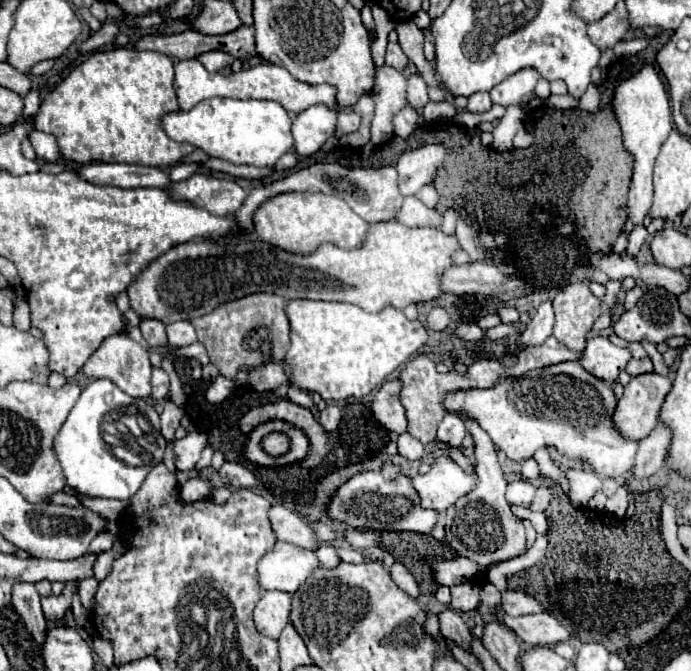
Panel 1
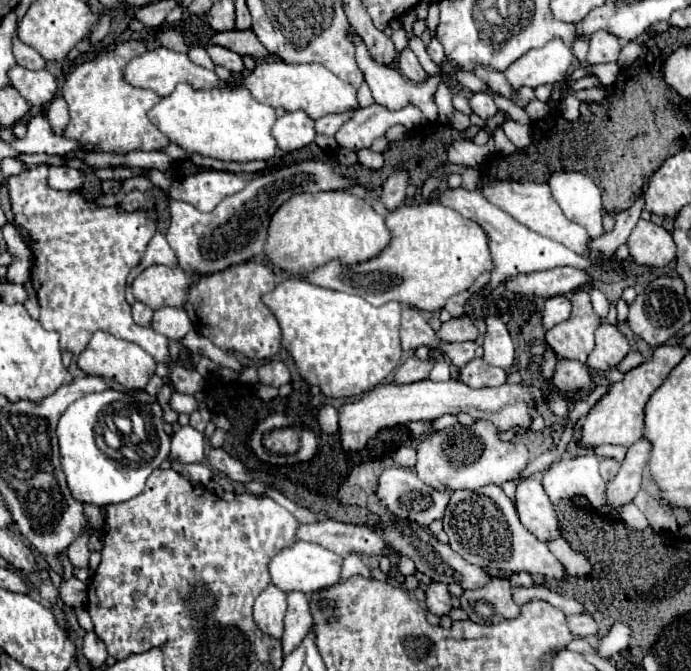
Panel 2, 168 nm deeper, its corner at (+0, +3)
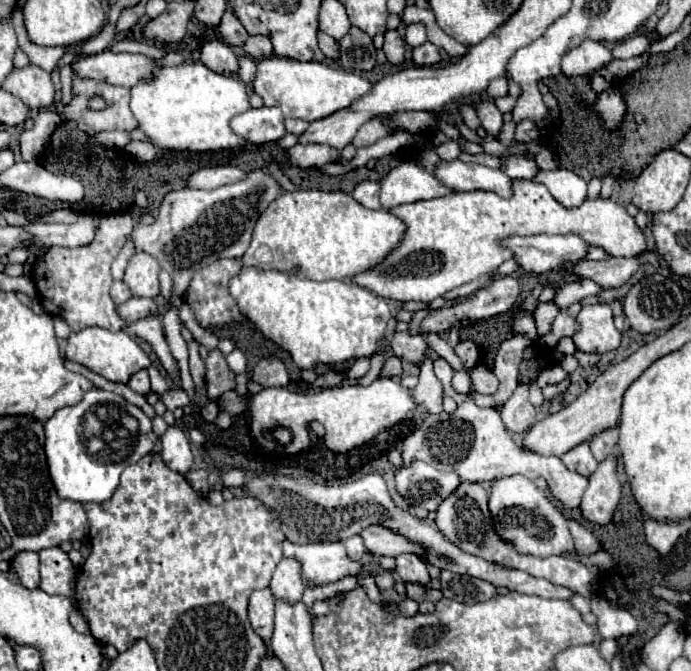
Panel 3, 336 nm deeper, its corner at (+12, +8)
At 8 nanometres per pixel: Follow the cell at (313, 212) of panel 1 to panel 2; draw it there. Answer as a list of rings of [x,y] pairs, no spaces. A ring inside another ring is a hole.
[[[300,193],[288,199],[274,215],[268,227],[264,257],[268,263],[286,275],[306,275],[330,261],[356,265],[374,259],[392,239],[384,217],[378,215],[364,199],[350,193]]]

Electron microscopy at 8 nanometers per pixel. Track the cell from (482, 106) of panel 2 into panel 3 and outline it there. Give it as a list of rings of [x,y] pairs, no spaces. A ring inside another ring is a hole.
[[[480,100],[478,104],[474,104],[474,110],[476,110],[476,114],[478,114],[480,122],[482,122],[482,128],[488,134],[496,136],[500,132],[500,128],[502,128],[502,114],[500,114],[500,110],[490,100]]]

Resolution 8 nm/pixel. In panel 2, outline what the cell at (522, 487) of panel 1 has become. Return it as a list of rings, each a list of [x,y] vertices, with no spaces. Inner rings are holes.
[[[526,477],[518,481],[516,487],[516,513],[520,523],[542,543],[560,539],[560,521],[554,511],[552,501],[548,499],[540,477]]]

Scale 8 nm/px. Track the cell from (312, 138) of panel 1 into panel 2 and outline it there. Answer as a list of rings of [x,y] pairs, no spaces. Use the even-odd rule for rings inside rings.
[[[292,111],[284,113],[276,119],[272,127],[272,137],[278,143],[278,149],[290,153],[296,149],[302,149],[310,145],[316,137],[314,131],[314,119],[304,115],[304,111]]]

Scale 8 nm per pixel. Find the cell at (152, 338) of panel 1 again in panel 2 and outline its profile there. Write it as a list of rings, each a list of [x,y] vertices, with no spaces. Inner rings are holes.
[[[134,301],[132,303],[132,317],[140,325],[150,325],[150,321],[152,321],[152,309],[148,305],[140,303],[140,301]]]

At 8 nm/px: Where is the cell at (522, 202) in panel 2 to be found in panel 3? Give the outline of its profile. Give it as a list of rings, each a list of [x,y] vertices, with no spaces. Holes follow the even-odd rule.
[[[460,160],[454,162],[438,162],[436,178],[456,192],[494,192],[500,198],[512,198],[512,178],[508,178],[502,170],[480,166],[480,164],[464,164]]]

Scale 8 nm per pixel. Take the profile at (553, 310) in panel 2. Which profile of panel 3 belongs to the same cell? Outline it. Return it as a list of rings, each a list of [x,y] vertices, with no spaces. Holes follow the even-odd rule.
[[[574,280],[574,282],[566,282],[564,286],[560,286],[552,302],[554,302],[558,308],[566,310],[566,308],[570,308],[574,302],[580,302],[580,300],[586,298],[586,296],[598,294],[600,290],[602,290],[602,286],[598,286],[598,284],[592,282],[592,280]]]

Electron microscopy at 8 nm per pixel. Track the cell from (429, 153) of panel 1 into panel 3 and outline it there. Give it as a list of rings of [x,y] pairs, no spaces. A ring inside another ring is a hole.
[[[360,182],[354,190],[354,200],[358,200],[364,208],[370,208],[370,210],[380,210],[380,182]]]

